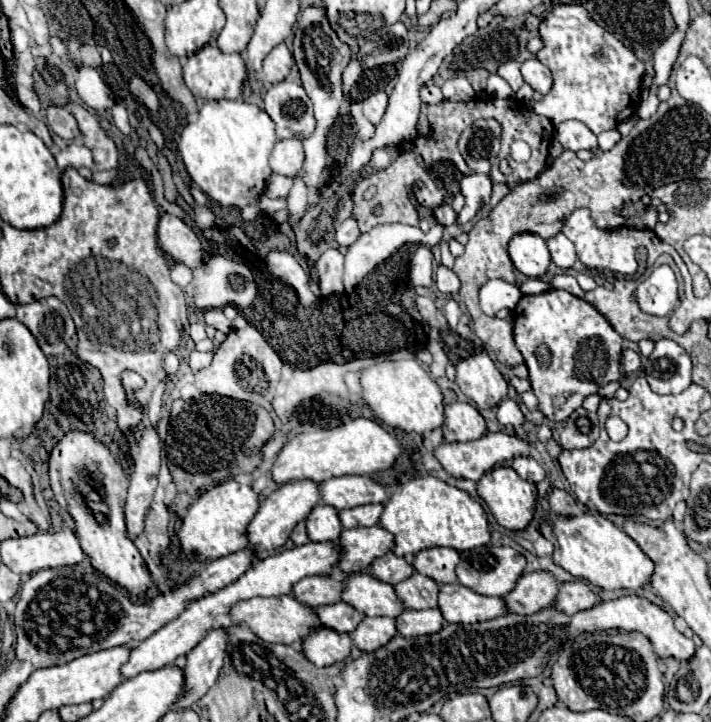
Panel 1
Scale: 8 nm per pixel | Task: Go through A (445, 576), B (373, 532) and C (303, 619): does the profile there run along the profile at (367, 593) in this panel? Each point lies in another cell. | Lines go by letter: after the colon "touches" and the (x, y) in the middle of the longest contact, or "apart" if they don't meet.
A: apart
B: touches (355, 572)
C: apart

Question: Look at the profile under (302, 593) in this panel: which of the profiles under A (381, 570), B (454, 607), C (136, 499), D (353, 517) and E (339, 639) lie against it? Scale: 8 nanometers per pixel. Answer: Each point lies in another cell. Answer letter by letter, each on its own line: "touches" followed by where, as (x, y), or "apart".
A: apart
B: apart
C: apart
D: apart
E: apart

